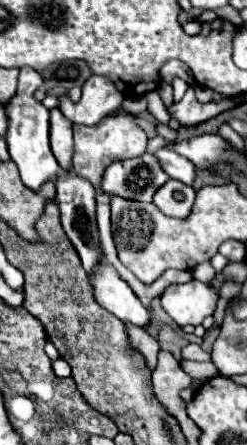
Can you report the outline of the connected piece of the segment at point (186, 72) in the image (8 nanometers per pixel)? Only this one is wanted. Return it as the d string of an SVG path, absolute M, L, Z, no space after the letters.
M169 59L169 61L161 67L161 79L171 85L175 77L179 77L179 79L183 79L183 81L187 81L187 83L193 83L193 73L191 73L191 69L189 69L183 61L179 61L179 59Z

